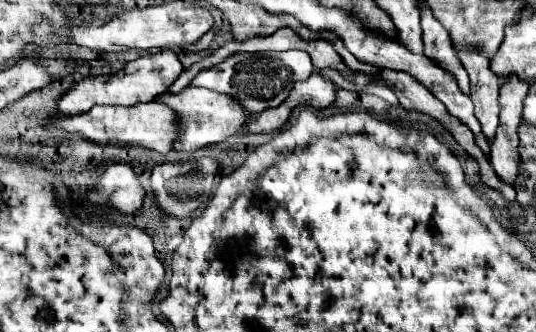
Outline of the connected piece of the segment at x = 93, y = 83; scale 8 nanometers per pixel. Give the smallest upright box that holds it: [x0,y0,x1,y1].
[56,51,184,115]

